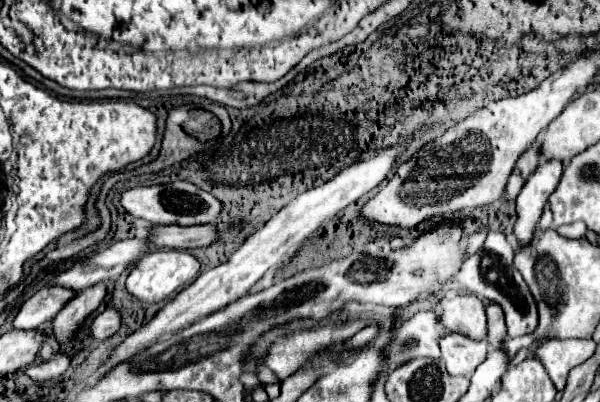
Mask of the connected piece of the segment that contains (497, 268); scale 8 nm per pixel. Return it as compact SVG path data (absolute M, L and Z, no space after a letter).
M490 231L488 233L484 245L462 263L454 281L460 283L472 295L476 295L480 299L490 299L504 309L508 337L520 337L520 335L532 333L536 329L536 325L538 325L536 301L534 301L526 281L522 279L520 271L514 267L512 245L506 241L506 237L500 231Z

